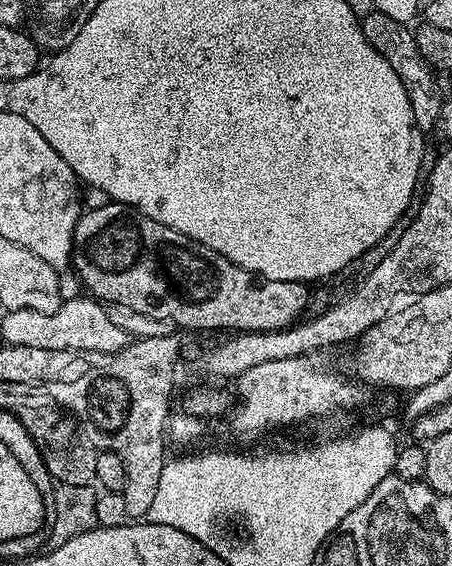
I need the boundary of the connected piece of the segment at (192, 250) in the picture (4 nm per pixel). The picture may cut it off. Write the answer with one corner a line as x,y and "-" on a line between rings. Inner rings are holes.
110,202
106,208
99,208
96,211
86,210
76,224
74,233
74,253
72,255
72,270
78,275
78,281
97,301
103,304
115,302
116,304
128,304
136,312
144,312
144,316
152,316
156,320
168,320
175,328
182,326
186,330
226,330
222,332
245,332
248,330
285,330
293,326
307,313
310,305
311,287
305,282
285,282
284,280
252,280
252,275
244,268
232,264
224,256
220,256
211,250
205,250
200,245
192,244
180,232
144,216
139,210
133,210
131,206
123,206
121,202

